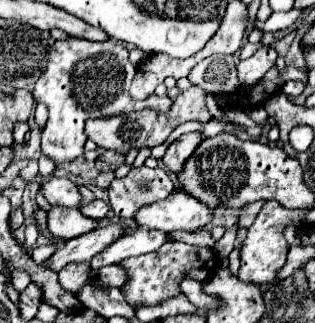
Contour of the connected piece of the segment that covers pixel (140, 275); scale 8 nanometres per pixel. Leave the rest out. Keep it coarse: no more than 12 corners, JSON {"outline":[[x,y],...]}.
{"outline":[[183,242],[123,260],[131,306],[179,294],[179,280],[211,264]]}

